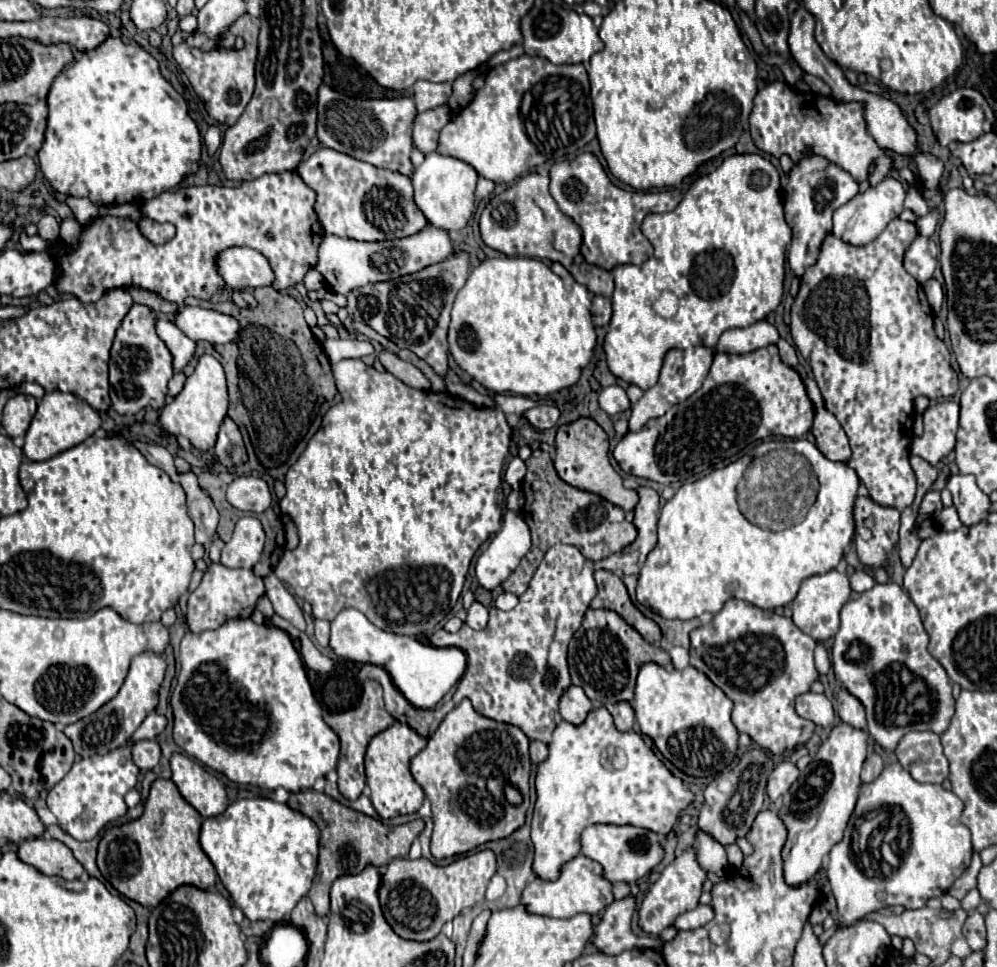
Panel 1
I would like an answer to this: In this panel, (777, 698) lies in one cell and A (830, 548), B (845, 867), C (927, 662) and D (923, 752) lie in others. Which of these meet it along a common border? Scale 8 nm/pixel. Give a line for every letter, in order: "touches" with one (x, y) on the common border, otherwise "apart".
A: touches (747, 602)
B: apart
C: apart
D: apart

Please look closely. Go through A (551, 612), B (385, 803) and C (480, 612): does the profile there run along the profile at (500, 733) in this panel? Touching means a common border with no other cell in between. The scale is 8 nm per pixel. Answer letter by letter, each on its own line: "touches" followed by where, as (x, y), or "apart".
A: touches (483, 716)
B: touches (411, 771)
C: apart

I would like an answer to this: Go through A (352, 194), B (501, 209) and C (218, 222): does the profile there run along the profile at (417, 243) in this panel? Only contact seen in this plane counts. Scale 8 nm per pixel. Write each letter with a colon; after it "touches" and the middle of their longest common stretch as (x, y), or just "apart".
A: touches (376, 240)
B: apart
C: touches (318, 250)

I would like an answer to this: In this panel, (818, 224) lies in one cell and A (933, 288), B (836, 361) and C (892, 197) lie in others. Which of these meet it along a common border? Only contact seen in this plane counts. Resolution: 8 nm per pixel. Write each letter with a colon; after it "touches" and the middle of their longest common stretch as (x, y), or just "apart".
A: apart
B: touches (817, 255)
C: touches (837, 208)

